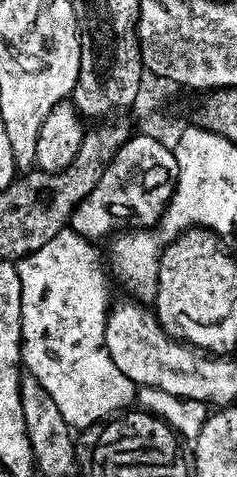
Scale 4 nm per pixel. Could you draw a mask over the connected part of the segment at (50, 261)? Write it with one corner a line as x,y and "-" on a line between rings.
65,229
57,232
49,244
37,248
29,256
18,259
19,279
21,280
21,336
23,337
22,365
37,380
41,380
41,388
53,396
53,401
65,416
72,428
92,427
104,419
110,419
120,412
126,411
135,393
139,393
138,404
144,411
160,418
182,439
194,440
205,428
205,420
209,413
206,402
185,400
181,396
172,396
169,392
161,392
161,388
137,387
113,364
105,346
105,324
107,323
107,274
99,263
99,254
94,250
92,239
82,238
76,230

